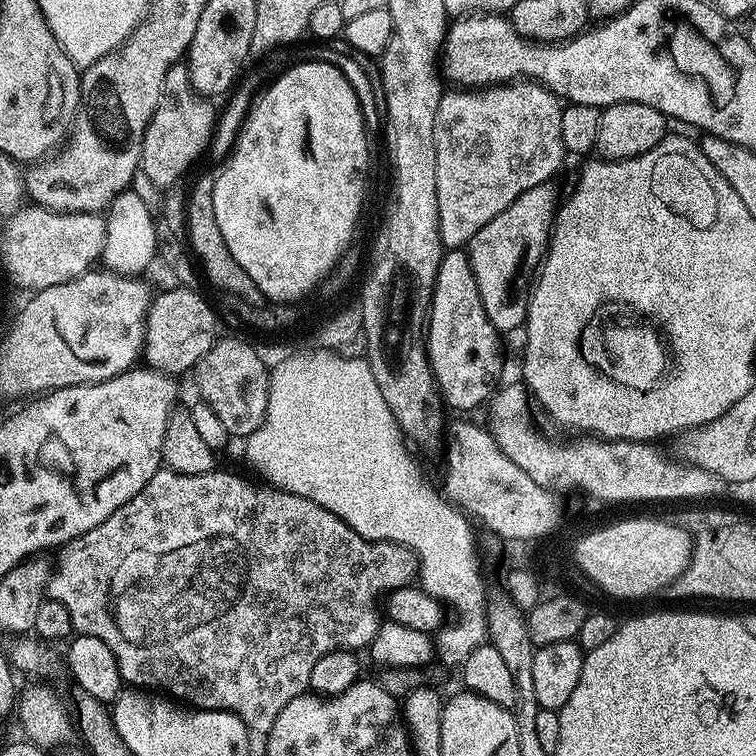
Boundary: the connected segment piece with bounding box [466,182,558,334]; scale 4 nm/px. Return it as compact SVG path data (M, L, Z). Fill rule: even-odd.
M549 182L526 190L526 194L522 194L514 203L506 206L506 210L502 210L502 214L490 218L490 222L486 222L486 226L482 226L482 230L478 230L478 234L474 234L474 238L468 241L466 245L468 261L472 267L482 304L486 310L486 318L490 318L496 331L501 334L512 332L515 328L516 331L523 329L524 322L528 318L530 285L548 254L548 245L556 219L558 196L556 200L554 185L555 183Z

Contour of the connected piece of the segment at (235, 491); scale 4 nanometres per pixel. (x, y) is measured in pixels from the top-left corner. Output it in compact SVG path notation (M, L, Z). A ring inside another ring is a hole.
M171 470L156 472L154 478L150 478L150 482L146 482L146 486L142 486L142 490L138 494L134 494L134 498L130 498L130 502L126 502L126 506L114 510L114 514L110 514L110 518L106 518L106 522L94 526L94 530L90 530L86 534L74 538L69 544L63 545L59 549L58 555L60 557L54 560L54 571L52 577L48 580L46 592L51 599L62 602L62 606L66 606L73 629L79 635L102 638L102 642L106 642L106 646L110 646L110 654L114 654L114 658L118 662L120 679L125 685L135 686L140 690L155 690L157 693L167 694L171 699L183 702L193 708L213 708L222 714L237 716L238 718L242 718L242 722L248 727L249 732L253 734L259 734L259 732L260 734L267 734L274 726L274 722L286 704L293 700L295 696L305 695L309 691L314 664L320 658L336 649L361 650L360 648L367 649L371 645L382 623L382 612L378 607L382 600L382 594L392 592L395 588L409 587L417 579L418 565L416 556L404 544L392 544L388 540L367 540L359 536L349 524L342 522L334 514L330 514L330 510L326 510L306 498L296 496L292 492L277 490L272 486L259 488L258 485L251 484L250 481L243 480L242 477L235 476L232 472L220 471L213 470L206 474L178 474Z

